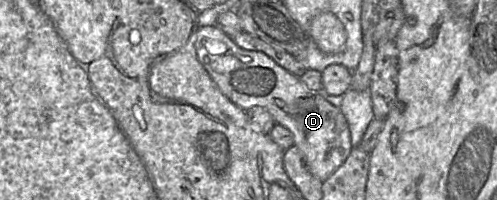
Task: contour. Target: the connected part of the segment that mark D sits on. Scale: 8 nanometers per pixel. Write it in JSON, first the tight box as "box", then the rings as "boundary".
{"box":[195,26,352,182],"boundary":[[[203,26],[198,29],[195,41],[197,58],[222,93],[243,110],[253,106],[265,108],[273,117],[275,123],[287,128],[293,135],[294,145],[301,151],[309,172],[324,182],[347,159],[352,147],[350,131],[346,118],[339,107],[326,101],[322,92],[313,92],[294,75],[277,64],[271,57],[260,51],[245,50],[239,47],[233,39],[217,26]]]}

